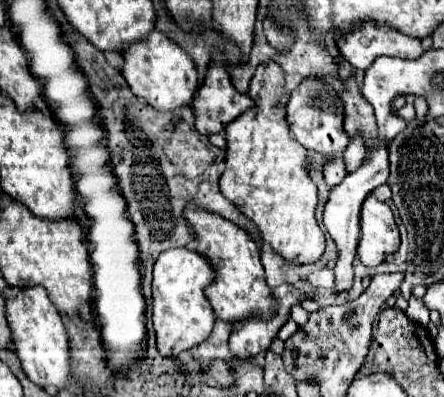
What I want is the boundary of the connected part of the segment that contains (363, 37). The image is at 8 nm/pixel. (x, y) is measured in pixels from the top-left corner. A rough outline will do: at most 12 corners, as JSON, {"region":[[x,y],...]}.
{"region":[[388,24],[338,34],[342,58],[368,70],[380,56],[420,58],[424,48]]}

